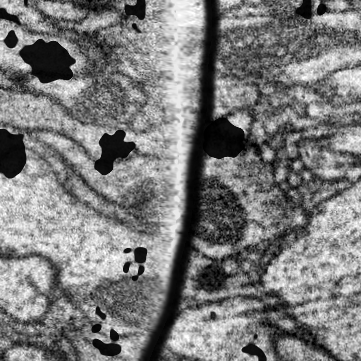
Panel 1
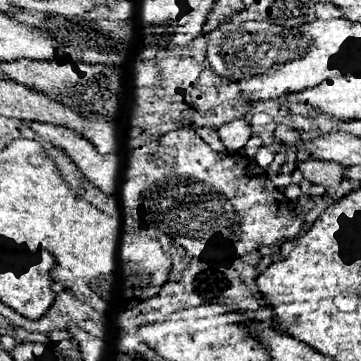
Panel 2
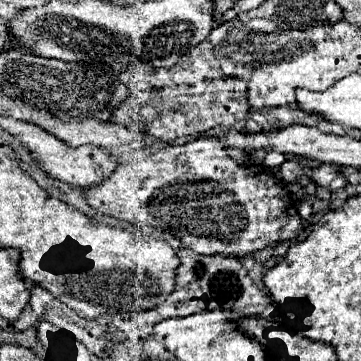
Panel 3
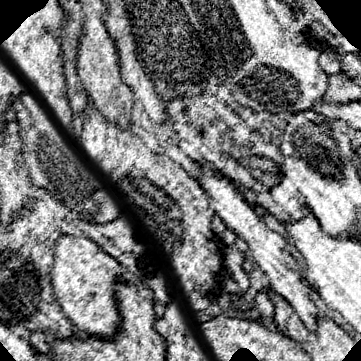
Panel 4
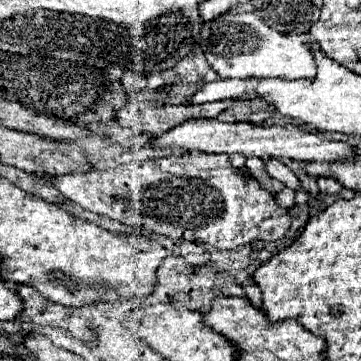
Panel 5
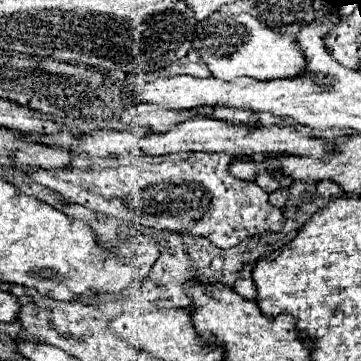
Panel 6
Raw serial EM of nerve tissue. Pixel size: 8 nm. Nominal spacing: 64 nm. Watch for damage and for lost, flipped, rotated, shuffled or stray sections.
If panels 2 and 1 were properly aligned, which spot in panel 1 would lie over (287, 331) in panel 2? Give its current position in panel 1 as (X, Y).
(285, 323)

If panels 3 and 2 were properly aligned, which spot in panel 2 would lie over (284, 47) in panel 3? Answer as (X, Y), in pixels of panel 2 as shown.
(272, 45)

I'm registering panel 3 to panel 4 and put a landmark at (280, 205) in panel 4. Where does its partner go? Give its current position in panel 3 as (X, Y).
(264, 103)

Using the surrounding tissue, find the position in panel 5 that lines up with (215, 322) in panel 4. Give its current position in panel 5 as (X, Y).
(312, 227)

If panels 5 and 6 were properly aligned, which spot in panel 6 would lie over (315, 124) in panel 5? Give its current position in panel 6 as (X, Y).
(315, 124)

